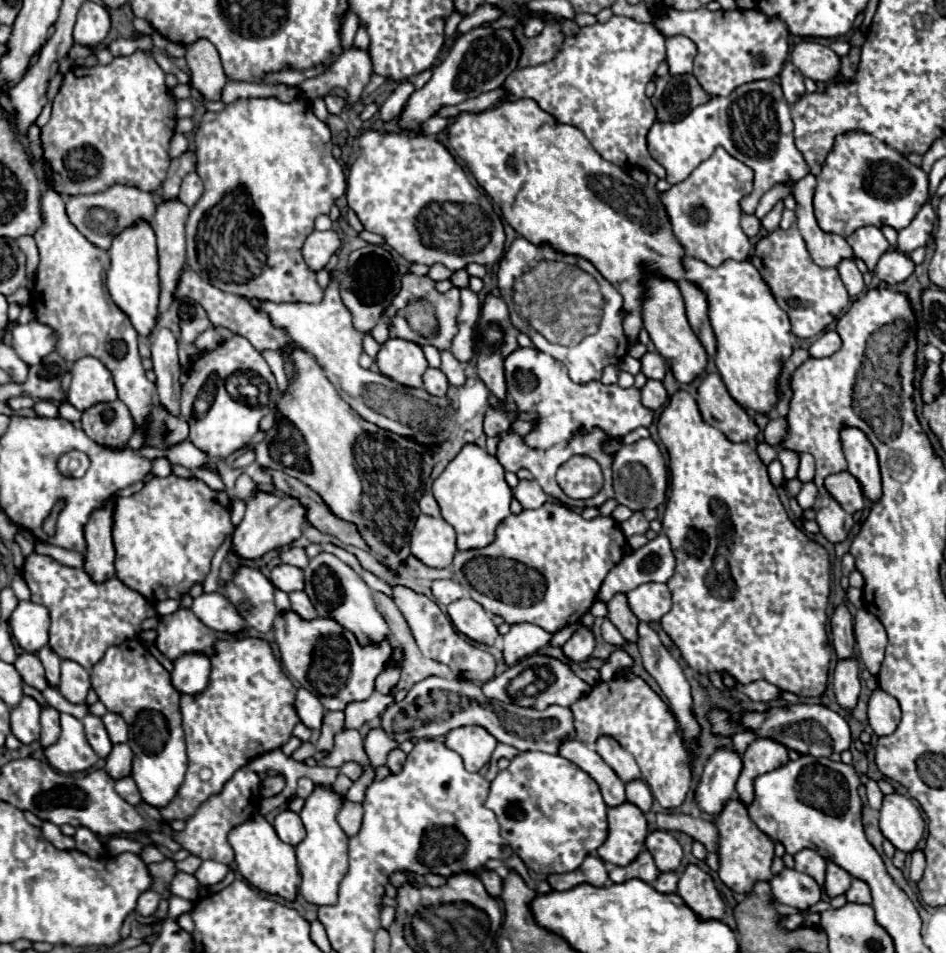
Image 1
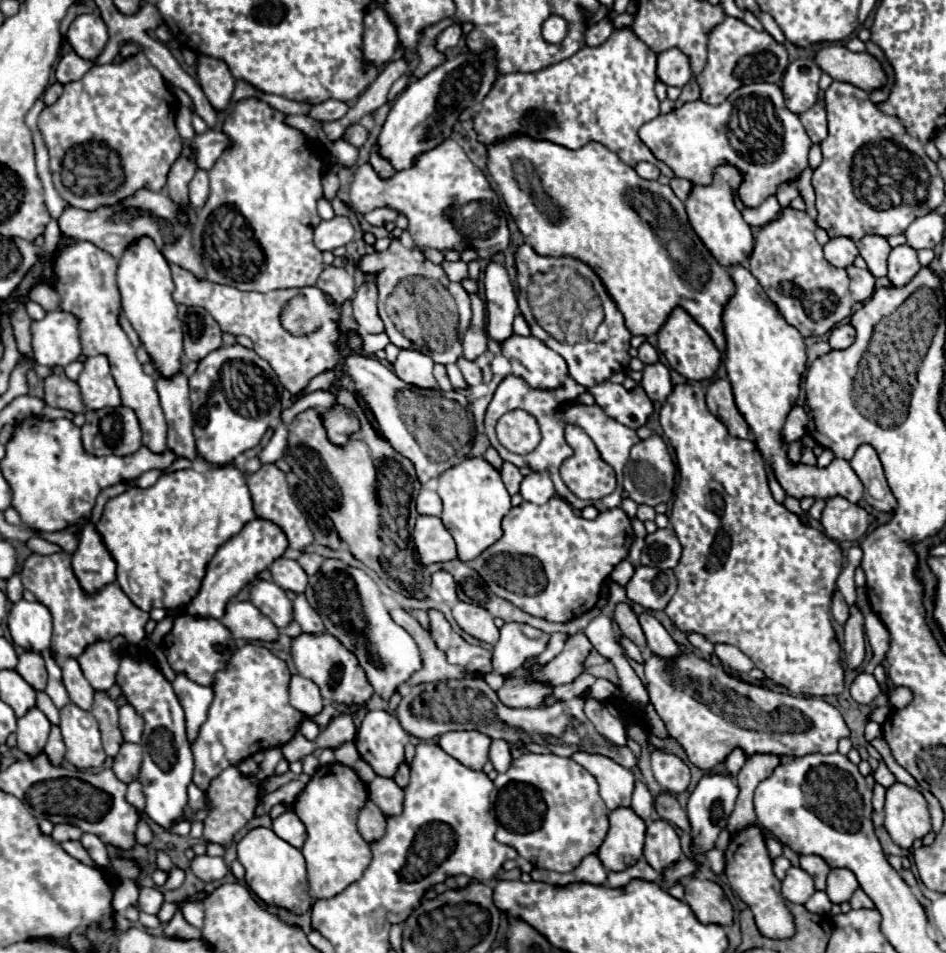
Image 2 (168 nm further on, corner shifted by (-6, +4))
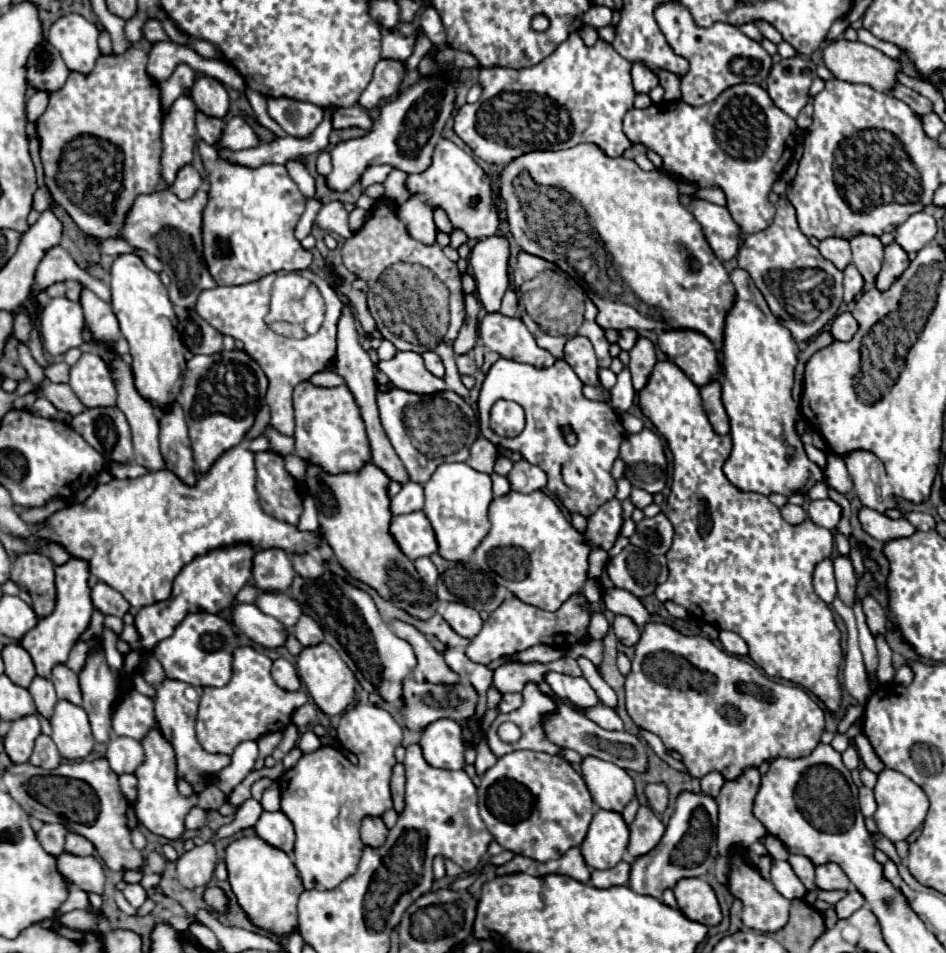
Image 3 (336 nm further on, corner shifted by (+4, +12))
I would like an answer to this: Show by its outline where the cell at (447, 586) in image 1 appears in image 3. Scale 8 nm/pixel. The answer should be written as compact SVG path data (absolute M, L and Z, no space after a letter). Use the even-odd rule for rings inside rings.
M421 557L421 559L417 559L415 561L415 567L417 567L417 571L419 571L419 575L421 575L421 579L425 581L425 583L429 583L429 585L435 585L437 583L437 567L431 563L431 559L429 557Z

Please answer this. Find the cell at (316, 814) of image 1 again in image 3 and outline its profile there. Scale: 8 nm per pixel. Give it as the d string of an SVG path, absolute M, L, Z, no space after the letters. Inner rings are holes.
M355 705L353 709L345 711L339 723L339 743L347 745L347 751L351 751L359 761L353 765L337 747L321 747L309 755L303 755L299 763L285 771L279 779L281 789L281 811L291 819L295 825L295 849L293 849L293 863L303 879L305 889L335 889L341 881L351 877L357 869L357 863L361 859L363 843L359 839L359 825L365 815L383 815L387 809L391 809L391 791L389 791L389 779L391 769L395 765L393 751L397 745L401 745L403 729L399 723L381 707L377 705Z

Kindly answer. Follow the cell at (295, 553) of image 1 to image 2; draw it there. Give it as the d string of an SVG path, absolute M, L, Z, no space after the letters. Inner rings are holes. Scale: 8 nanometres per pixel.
M303 553L297 561L305 569L307 575L315 575L319 571L319 565L323 563L323 557L317 555L317 553Z

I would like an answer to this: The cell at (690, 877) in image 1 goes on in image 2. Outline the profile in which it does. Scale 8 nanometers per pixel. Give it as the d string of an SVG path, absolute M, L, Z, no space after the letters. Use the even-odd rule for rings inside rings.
M693 877L685 885L685 903L701 923L715 923L721 927L729 927L733 923L733 907L725 899L723 889L713 881Z

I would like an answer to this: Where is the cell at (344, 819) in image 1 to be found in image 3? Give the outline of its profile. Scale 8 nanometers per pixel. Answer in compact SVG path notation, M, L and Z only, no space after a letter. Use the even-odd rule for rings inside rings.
M365 817L361 821L361 841L365 845L371 845L371 847L383 845L385 837L387 837L387 827L381 817Z

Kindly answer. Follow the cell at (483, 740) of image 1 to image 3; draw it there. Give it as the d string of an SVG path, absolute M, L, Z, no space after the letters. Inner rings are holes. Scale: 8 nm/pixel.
M441 719L427 725L419 745L423 747L423 757L433 767L463 769L465 765L463 727L453 719Z

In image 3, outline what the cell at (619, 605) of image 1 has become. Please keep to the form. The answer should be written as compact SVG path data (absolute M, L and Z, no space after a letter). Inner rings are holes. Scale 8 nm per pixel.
M617 615L613 621L613 631L623 645L635 645L639 641L639 627L625 615Z

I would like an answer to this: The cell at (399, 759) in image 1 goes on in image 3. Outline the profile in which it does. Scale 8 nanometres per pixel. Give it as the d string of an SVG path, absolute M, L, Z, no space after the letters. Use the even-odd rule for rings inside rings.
M397 763L393 767L393 775L391 775L391 795L393 795L393 809L397 813L401 813L403 809L403 789L405 789L405 773L403 773L403 765Z

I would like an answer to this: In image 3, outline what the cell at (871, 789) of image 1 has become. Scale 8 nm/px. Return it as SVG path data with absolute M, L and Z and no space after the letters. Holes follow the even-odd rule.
M861 787L859 789L859 807L861 807L861 811L863 811L865 817L871 817L875 813L873 789L869 789L869 787Z

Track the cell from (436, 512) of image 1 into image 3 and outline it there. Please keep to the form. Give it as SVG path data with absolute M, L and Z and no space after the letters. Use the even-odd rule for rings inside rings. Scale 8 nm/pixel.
M407 481L403 489L393 497L393 515L403 515L403 513L413 513L423 509L425 495L423 487L419 483Z

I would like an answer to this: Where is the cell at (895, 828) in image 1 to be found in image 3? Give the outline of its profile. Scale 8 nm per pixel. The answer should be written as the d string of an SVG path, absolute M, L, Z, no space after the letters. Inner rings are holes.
M883 769L879 773L879 781L875 785L875 801L877 801L877 811L873 815L879 833L883 833L889 841L901 841L907 839L917 827L923 825L927 811L929 811L929 801L919 785L915 785L909 777L903 773L897 773L893 769Z

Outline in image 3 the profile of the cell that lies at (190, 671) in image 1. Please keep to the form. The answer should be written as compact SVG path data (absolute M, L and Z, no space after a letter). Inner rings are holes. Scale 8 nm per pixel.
M165 679L161 685L155 687L155 691L157 691L155 717L157 717L157 723L161 725L161 731L165 733L165 737L169 737L169 741L175 749L177 773L179 773L179 777L185 777L193 785L193 789L199 793L203 789L201 787L201 777L203 775L213 777L225 765L229 765L231 757L205 753L195 739L195 717L197 717L197 707L199 707L199 697L201 697L199 687L191 687L189 683L177 681L177 679Z

